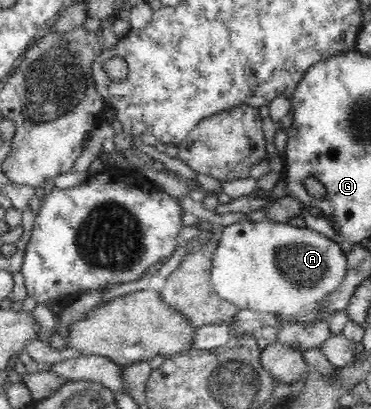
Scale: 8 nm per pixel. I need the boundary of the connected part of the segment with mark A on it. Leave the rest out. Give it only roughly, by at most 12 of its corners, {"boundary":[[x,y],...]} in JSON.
{"boundary":[[265,219],[225,226],[215,293],[285,323],[327,321],[340,243]]}

